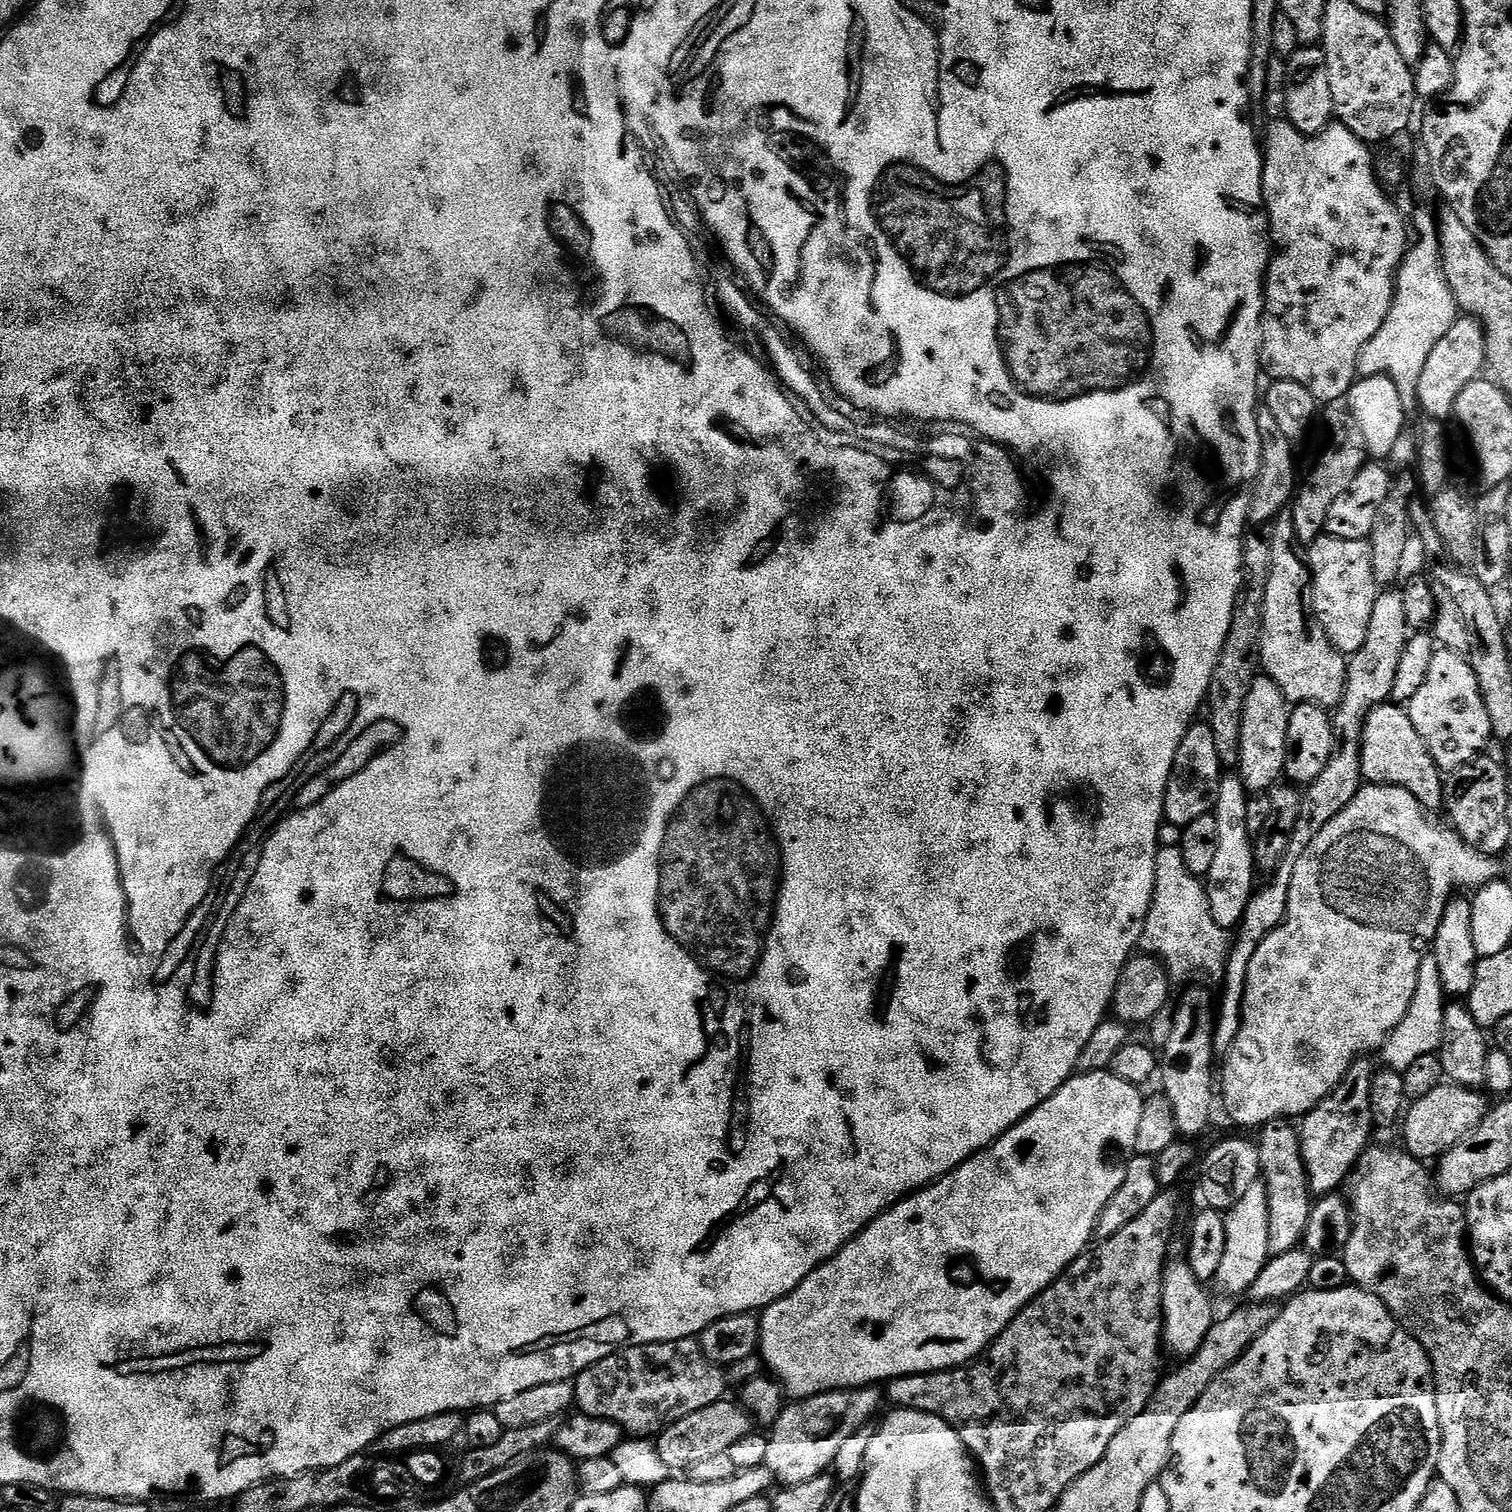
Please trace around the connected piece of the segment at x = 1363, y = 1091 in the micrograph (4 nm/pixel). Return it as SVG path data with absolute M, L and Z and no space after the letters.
M1371 1059L1355 1060L1342 1082L1299 1125L1300 1154L1308 1176L1308 1190L1313 1197L1330 1196L1352 1175L1360 1155L1370 1146L1374 1133L1371 1118L1370 1086L1374 1075Z

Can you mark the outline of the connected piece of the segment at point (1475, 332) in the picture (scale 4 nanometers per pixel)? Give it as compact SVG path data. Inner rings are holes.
M1467 314L1461 315L1446 330L1443 338L1438 338L1438 346L1434 346L1426 366L1422 369L1422 378L1418 378L1419 411L1425 412L1432 420L1447 421L1454 410L1454 402L1458 402L1458 394L1470 386L1485 371L1484 329L1480 321ZM1481 371L1481 372L1480 372Z

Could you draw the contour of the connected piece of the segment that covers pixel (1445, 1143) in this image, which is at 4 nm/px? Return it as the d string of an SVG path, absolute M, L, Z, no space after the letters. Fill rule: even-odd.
M1445 1082L1430 1090L1426 1098L1411 1101L1412 1109L1408 1108L1402 1116L1403 1151L1421 1162L1435 1161L1483 1122L1490 1111L1487 1099L1489 1100L1489 1097L1483 1091Z

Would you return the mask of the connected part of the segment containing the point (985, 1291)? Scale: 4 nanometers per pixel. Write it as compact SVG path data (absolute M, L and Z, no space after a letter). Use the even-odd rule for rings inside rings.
M1110 1070L1073 1074L1054 1095L1050 1098L1046 1098L1046 1102L1042 1102L1029 1116L1019 1120L1006 1135L998 1137L990 1147L984 1148L981 1152L969 1158L969 1160L963 1160L955 1170L948 1173L947 1176L943 1176L941 1180L937 1180L935 1184L929 1184L928 1187L922 1188L918 1192L913 1192L911 1196L906 1196L903 1200L898 1201L894 1207L885 1210L878 1219L872 1221L867 1228L863 1228L849 1244L845 1244L844 1249L842 1249L841 1252L837 1252L834 1259L823 1264L818 1270L811 1272L811 1274L809 1274L789 1296L783 1296L780 1300L773 1302L769 1308L763 1309L762 1315L760 1316L760 1346L758 1352L762 1357L763 1363L766 1365L767 1371L775 1377L780 1387L783 1388L785 1397L797 1401L806 1400L811 1396L818 1396L823 1392L847 1392L852 1388L871 1388L873 1386L883 1385L889 1380L897 1380L903 1376L927 1376L929 1372L947 1372L953 1368L962 1368L971 1365L973 1362L979 1360L980 1357L988 1351L989 1346L1004 1333L1008 1323L1012 1321L1031 1300L1035 1300L1041 1292L1045 1292L1046 1289L1048 1289L1051 1284L1085 1252L1089 1245L1093 1243L1096 1223L1098 1222L1098 1214L1102 1214L1102 1206L1106 1206L1106 1202L1110 1202L1110 1198L1114 1198L1118 1186L1122 1186L1124 1168L1129 1162L1130 1154L1136 1151L1135 1138L1138 1136L1138 1126L1141 1124L1142 1108L1145 1102L1145 1097L1143 1095L1140 1096L1140 1092L1141 1089L1137 1087L1137 1085L1131 1084L1130 1082L1122 1082L1122 1078L1118 1078Z

